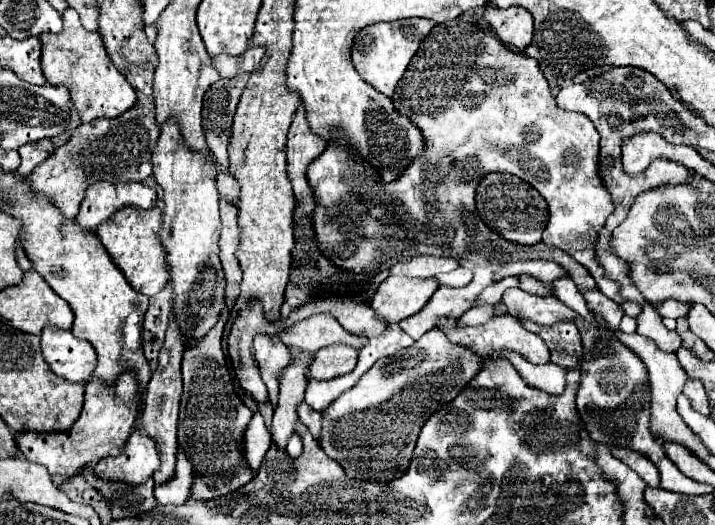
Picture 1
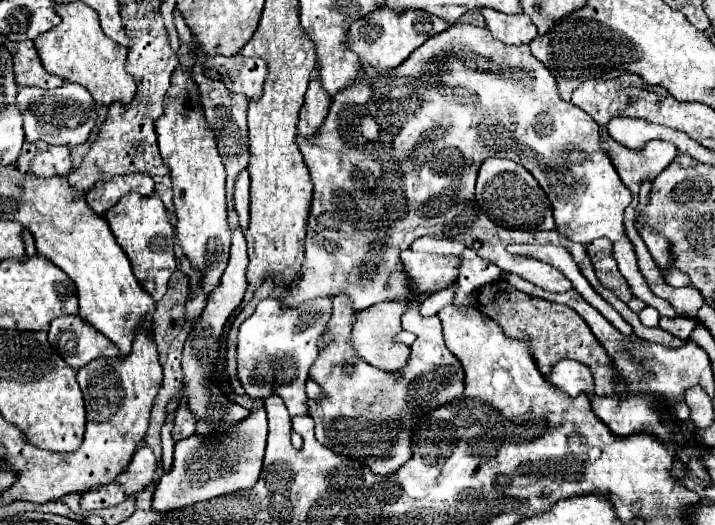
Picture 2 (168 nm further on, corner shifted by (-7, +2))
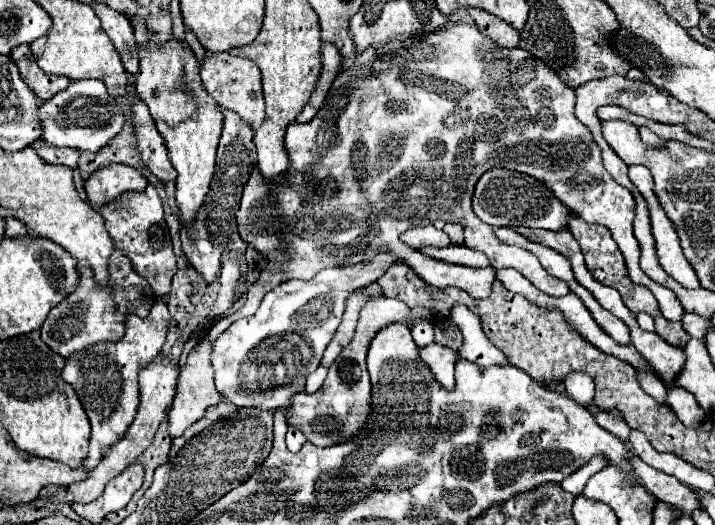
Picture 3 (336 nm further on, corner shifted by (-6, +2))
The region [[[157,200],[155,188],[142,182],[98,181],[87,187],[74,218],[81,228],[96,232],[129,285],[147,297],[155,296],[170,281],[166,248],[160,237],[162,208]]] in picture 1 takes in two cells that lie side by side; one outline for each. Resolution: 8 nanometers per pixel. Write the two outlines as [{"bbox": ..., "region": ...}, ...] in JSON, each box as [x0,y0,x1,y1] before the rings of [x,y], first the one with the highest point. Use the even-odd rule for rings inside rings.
[{"bbox":[77,181,158,231],"region":[[[138,181],[112,183],[94,182],[87,187],[77,216],[81,228],[95,231],[101,224],[118,213],[120,208],[134,206],[149,209],[158,204],[155,188]]]},{"bbox":[94,204,170,297],"region":[[[156,204],[149,209],[134,206],[120,208],[118,213],[113,214],[113,217],[94,231],[129,285],[147,297],[155,296],[170,281],[166,248],[160,237],[161,229],[162,208]]]}]

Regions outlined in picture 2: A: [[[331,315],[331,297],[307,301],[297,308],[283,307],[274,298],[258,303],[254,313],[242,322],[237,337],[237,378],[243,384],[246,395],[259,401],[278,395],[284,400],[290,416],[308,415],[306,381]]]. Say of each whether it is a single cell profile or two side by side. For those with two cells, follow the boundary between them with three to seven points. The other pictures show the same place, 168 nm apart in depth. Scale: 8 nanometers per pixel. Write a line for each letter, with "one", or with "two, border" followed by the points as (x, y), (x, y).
A: one

